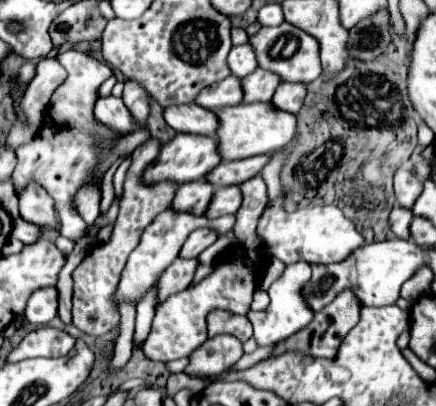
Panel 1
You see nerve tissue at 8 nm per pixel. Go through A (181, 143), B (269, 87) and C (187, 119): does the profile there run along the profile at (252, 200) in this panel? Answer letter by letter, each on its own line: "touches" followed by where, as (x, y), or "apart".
A: apart
B: apart
C: apart

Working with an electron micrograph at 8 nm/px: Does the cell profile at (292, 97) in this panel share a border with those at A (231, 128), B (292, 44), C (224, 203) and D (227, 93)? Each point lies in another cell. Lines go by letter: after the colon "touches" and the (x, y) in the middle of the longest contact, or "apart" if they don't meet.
A: touches (281, 109)
B: touches (293, 83)
C: apart
D: apart

